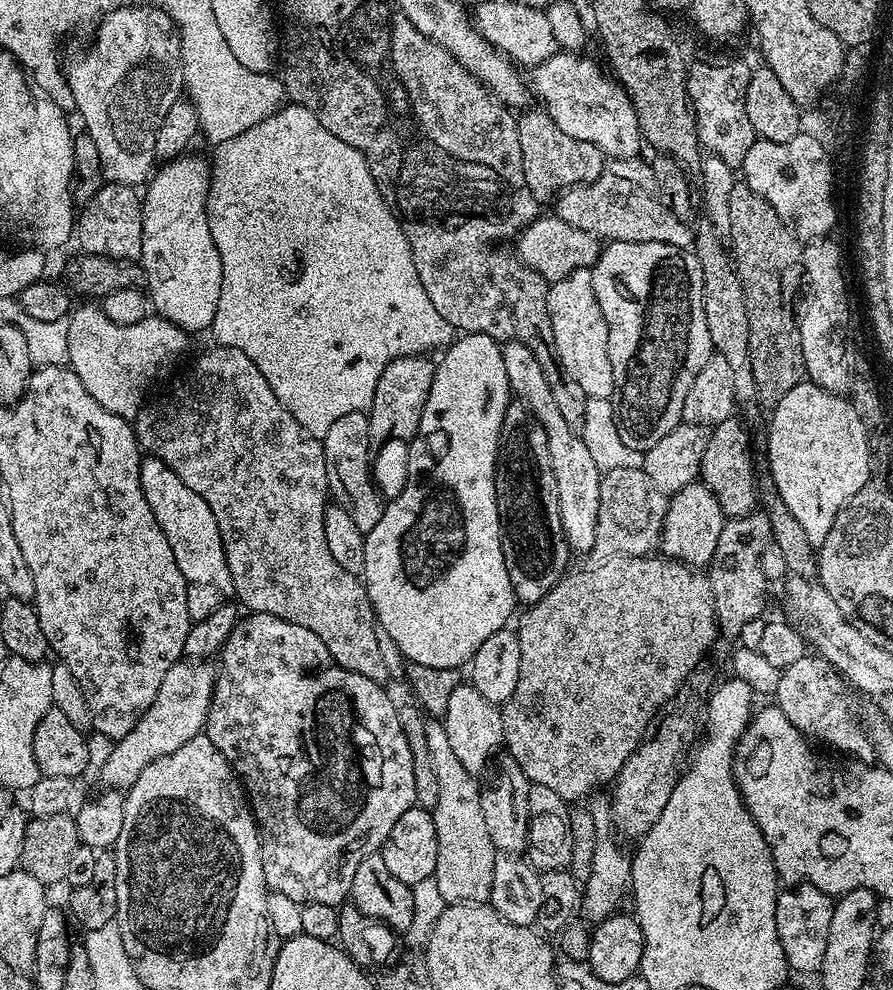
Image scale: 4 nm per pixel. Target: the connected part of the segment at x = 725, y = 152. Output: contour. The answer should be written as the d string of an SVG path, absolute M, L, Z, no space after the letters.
M732 60L720 65L693 63L688 70L688 103L694 110L700 143L734 170L743 165L750 146L754 146L758 138L746 114L746 86L750 86L752 69L751 63Z

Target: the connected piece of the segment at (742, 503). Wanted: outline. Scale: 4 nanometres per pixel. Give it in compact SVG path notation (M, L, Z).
M733 418L715 425L711 429L706 446L706 454L702 454L702 466L699 479L718 498L718 506L724 511L725 517L740 517L755 513L758 508L758 471L752 461L752 444L748 441L748 432L739 418Z

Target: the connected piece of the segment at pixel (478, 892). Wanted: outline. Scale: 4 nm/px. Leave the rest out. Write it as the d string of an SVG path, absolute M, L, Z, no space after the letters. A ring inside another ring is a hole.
M426 719L426 746L430 750L434 774L438 777L438 806L434 806L430 811L434 818L434 830L438 834L435 877L439 893L447 905L487 901L494 858L498 851L486 828L480 801L481 781L472 776L466 766L462 766L462 761L450 747L450 737L446 735L444 725L439 719Z

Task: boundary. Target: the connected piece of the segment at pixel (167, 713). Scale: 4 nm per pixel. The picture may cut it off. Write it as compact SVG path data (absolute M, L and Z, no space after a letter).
M191 658L181 659L180 663L166 670L162 686L150 702L150 710L138 718L134 730L113 743L109 757L105 760L98 777L99 783L108 790L127 790L138 782L138 774L158 758L182 750L190 738L201 735L208 722L208 711L212 701L212 691L216 685L217 669L211 663Z

